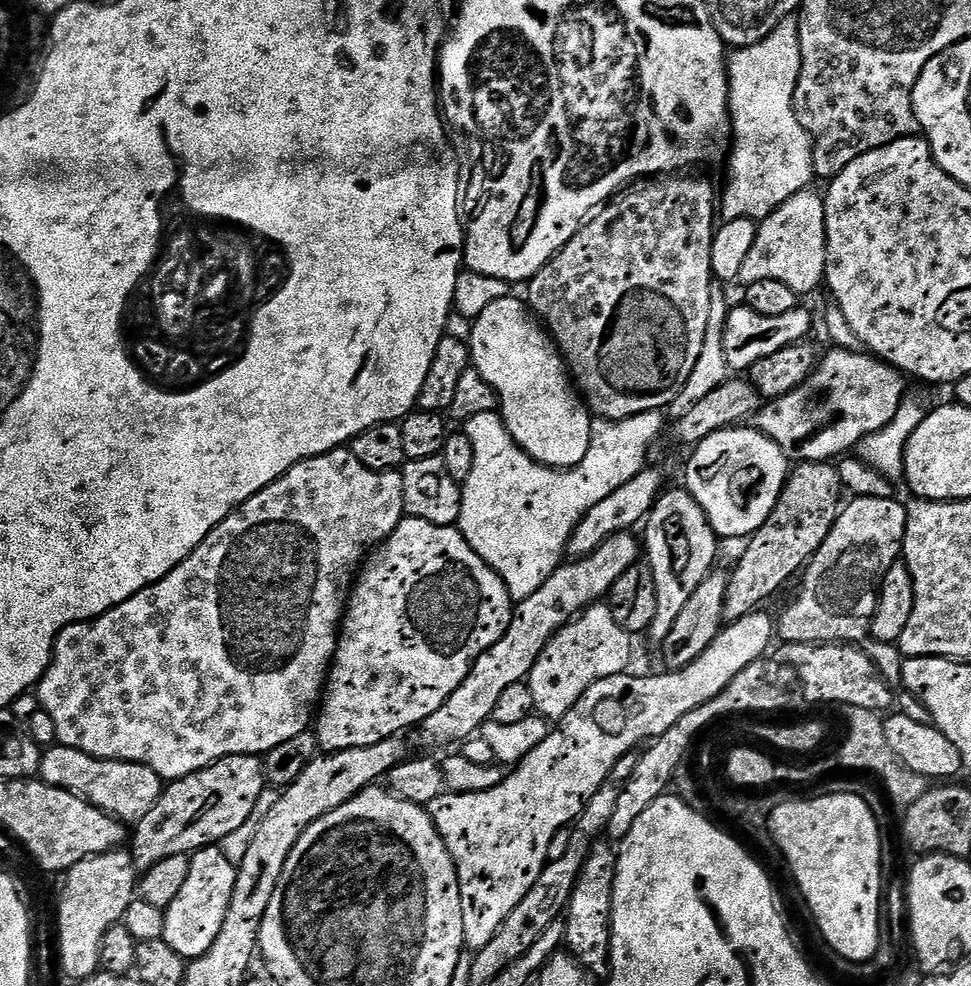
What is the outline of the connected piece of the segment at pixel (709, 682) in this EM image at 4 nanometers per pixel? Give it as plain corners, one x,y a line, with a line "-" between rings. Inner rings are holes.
757,610
721,628
718,638
714,638
714,642
710,642
710,646
706,646
706,650
702,650
702,654
694,658
690,666
661,671
661,676
621,674
594,682
594,686
590,686
590,690
586,690
579,702
549,731
548,737
538,742
538,746
534,746
534,750
530,750
530,754
526,754
526,758
522,758
505,775
501,784
485,792
445,794
427,804
428,815
432,817
456,867
462,898
464,943
469,949
478,950
486,946
486,942
498,934
498,926
510,918
510,910
514,910
514,906
526,898
530,886
538,882
549,861
548,851
554,834
575,825
586,802
598,794
598,786
606,782
610,770
614,770
621,758
639,749
645,742
666,734
666,730
670,730
678,718
690,714
690,710
718,698
722,690
726,690
726,686
730,686
730,682
734,682
734,678
746,670
746,666
761,659
767,653
764,651
773,647
774,620
766,613

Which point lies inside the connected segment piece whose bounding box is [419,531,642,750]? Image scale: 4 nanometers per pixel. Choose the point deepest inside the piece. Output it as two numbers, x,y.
570,589

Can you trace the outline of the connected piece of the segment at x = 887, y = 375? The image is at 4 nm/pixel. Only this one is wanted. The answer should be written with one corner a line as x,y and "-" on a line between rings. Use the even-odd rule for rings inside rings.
833,347
819,357
816,369
794,390
777,400
769,400
754,417
754,427
763,436
769,436
784,452
789,461
835,461
851,453
867,435
882,430
898,414
900,403
905,399
905,377
891,364
876,359
867,351
852,351

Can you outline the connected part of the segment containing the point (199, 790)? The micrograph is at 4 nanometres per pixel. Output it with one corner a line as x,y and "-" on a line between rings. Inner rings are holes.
227,756
217,764
203,768
201,772
171,781
161,791
154,810
150,810
146,818
137,820
134,825
136,833
133,836
131,833
130,836
132,861
137,869
147,870
162,862
162,858
188,856
200,848
219,845
220,841
234,834
234,830
238,830
238,826
242,826
250,818
250,814
254,814
254,806
258,806
258,798
265,790
264,765
258,756

